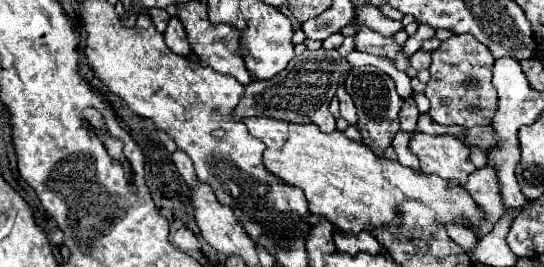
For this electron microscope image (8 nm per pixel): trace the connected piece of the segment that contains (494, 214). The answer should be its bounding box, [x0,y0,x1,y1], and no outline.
[465,165,505,235]

